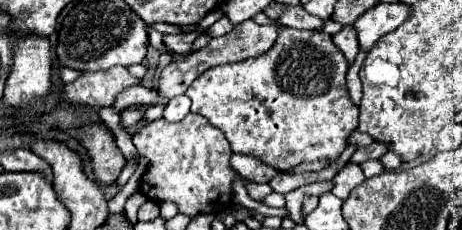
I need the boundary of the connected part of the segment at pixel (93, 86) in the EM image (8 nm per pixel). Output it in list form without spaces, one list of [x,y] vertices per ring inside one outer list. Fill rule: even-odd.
[[[114,67],[106,71],[96,71],[96,73],[84,73],[80,79],[74,83],[66,85],[66,99],[68,103],[78,103],[78,105],[90,105],[94,109],[102,105],[112,105],[114,97],[130,87],[138,85],[140,79],[134,79],[126,67]]]

